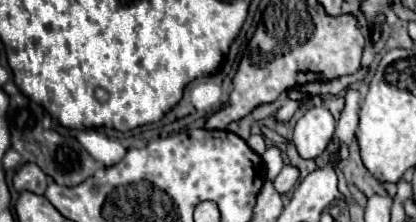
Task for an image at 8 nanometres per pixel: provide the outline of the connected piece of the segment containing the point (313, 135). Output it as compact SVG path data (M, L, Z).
M313 107L295 125L293 145L303 159L317 159L327 151L335 133L335 119L325 107Z

